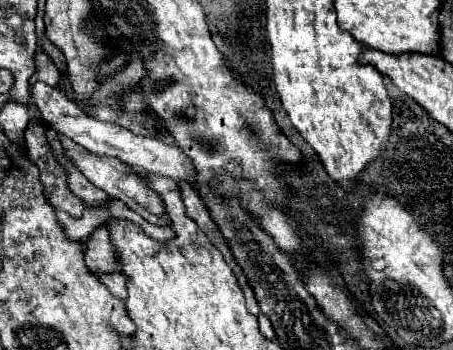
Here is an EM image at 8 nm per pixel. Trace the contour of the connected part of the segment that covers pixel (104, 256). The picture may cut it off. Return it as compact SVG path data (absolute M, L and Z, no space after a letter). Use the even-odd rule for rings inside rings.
M98 228L90 234L86 244L86 266L92 268L96 274L108 274L116 272L120 266L116 262L116 250L108 240L108 230Z

